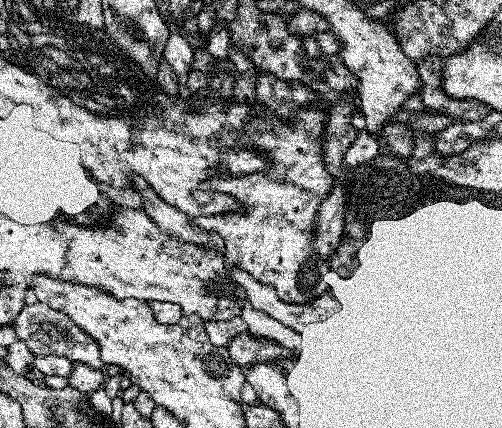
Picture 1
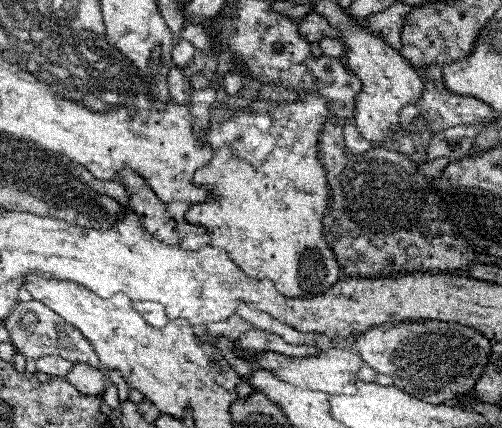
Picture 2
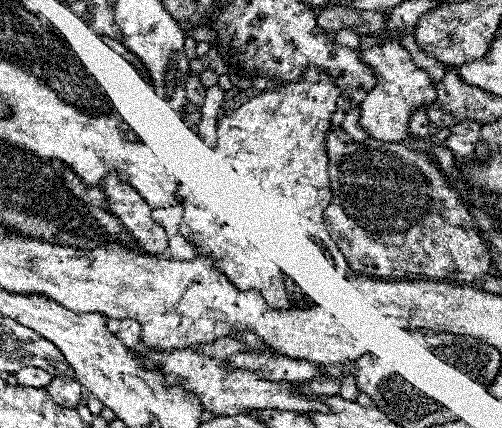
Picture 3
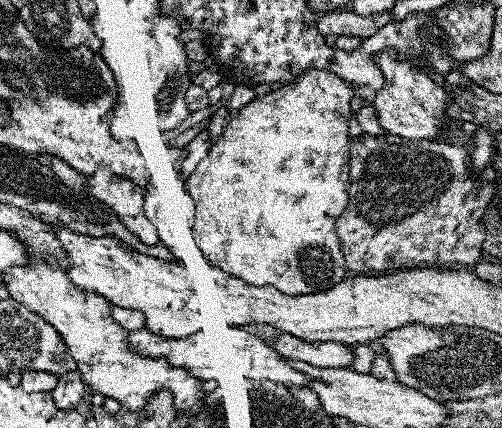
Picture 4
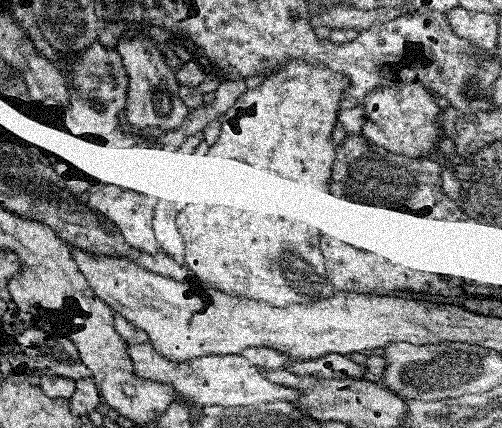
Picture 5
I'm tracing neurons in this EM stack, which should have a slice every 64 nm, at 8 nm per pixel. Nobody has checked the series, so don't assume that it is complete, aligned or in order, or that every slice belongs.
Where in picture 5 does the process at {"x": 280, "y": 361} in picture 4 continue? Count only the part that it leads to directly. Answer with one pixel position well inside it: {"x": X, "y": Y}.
{"x": 227, "y": 380}

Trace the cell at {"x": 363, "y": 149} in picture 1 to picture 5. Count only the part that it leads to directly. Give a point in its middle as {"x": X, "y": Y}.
{"x": 353, "y": 121}

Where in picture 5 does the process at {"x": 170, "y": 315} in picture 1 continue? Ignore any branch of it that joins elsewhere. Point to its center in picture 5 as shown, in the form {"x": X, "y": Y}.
{"x": 129, "y": 334}

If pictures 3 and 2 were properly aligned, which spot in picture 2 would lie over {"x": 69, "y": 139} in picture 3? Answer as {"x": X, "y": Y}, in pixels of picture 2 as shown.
{"x": 72, "y": 132}

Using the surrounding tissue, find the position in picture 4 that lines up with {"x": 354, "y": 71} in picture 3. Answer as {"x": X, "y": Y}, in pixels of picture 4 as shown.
{"x": 356, "y": 73}

